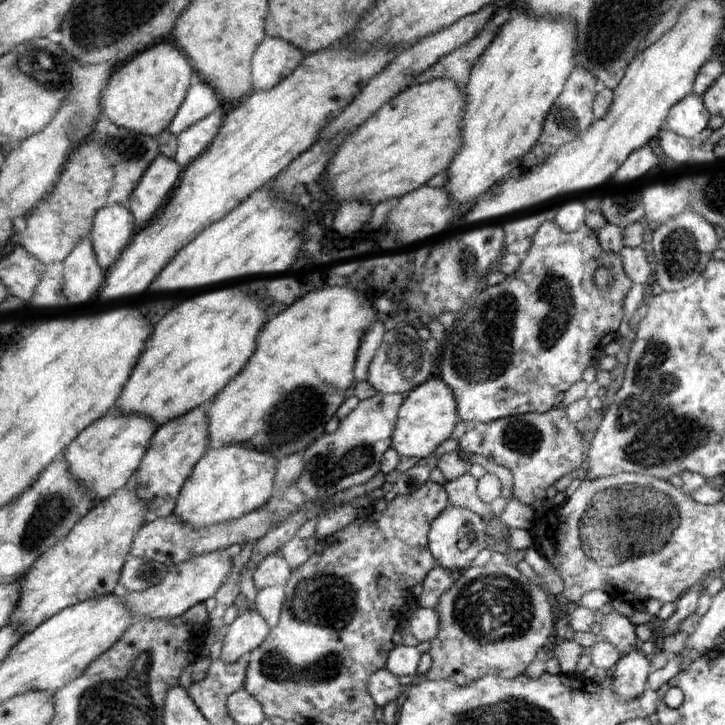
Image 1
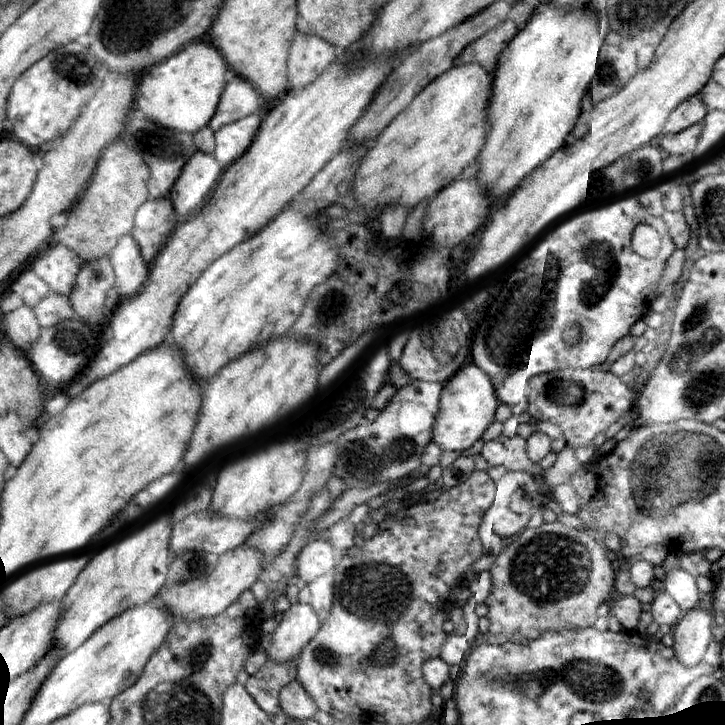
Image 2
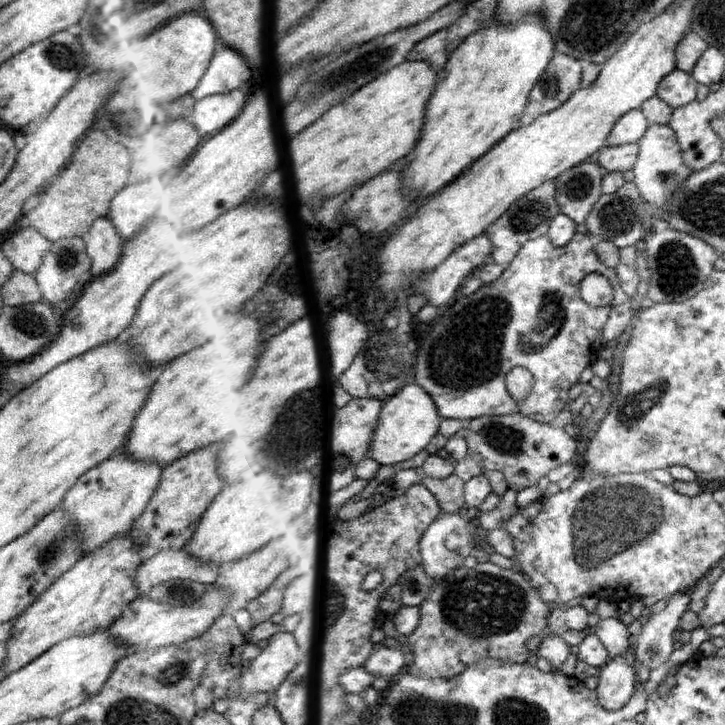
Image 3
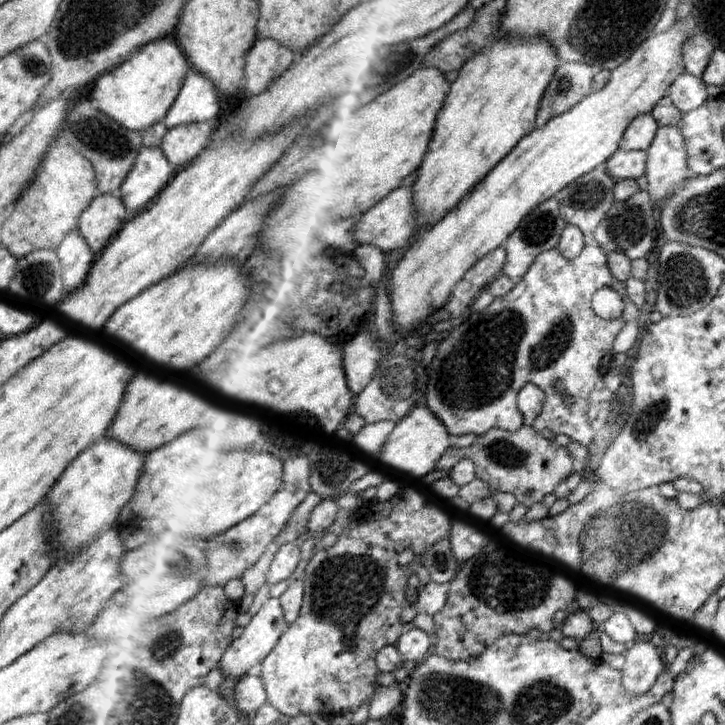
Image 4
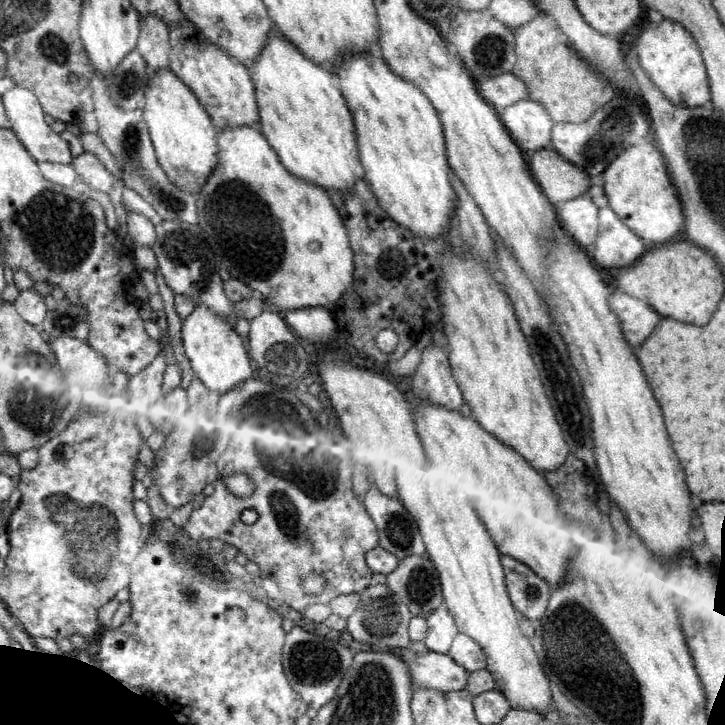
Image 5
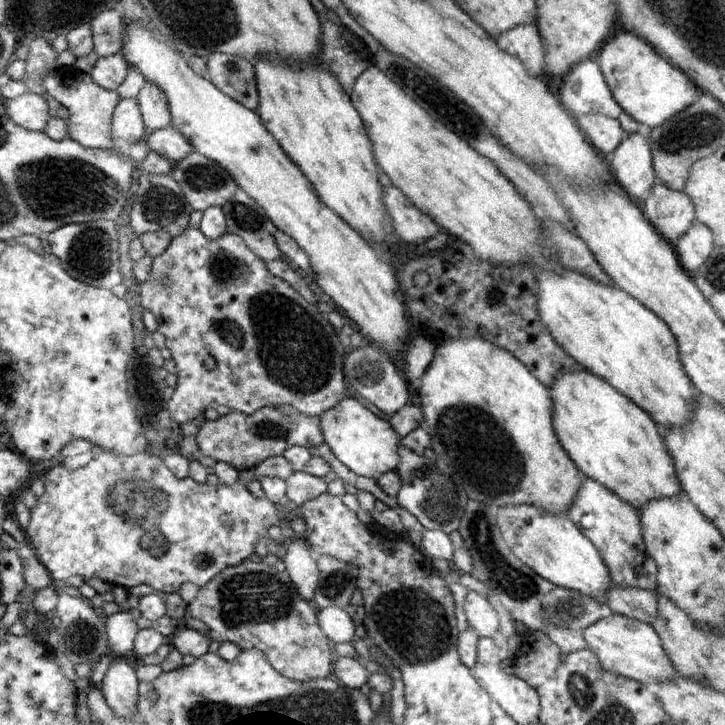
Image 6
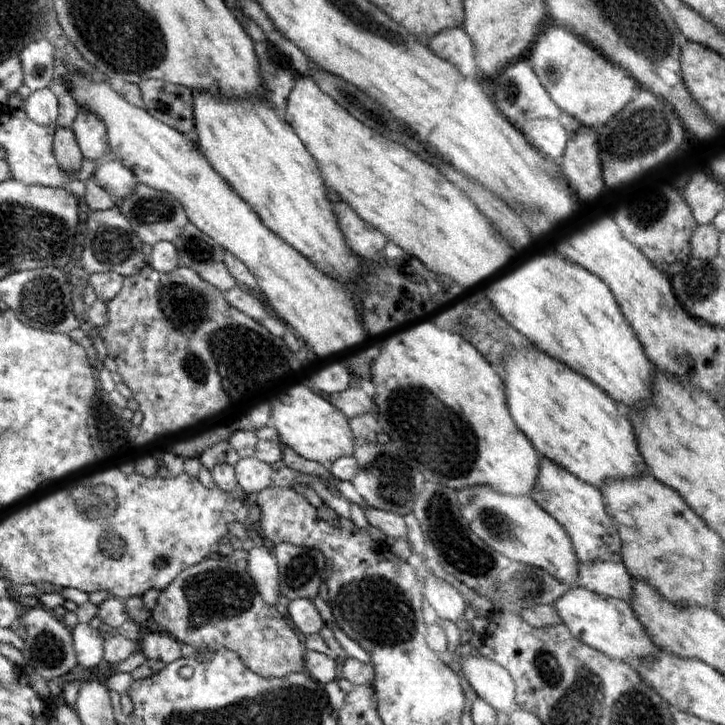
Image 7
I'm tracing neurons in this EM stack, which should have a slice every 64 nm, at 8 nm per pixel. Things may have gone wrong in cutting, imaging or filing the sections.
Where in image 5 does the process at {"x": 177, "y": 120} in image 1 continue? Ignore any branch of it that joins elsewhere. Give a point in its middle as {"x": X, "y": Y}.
{"x": 615, "y": 245}

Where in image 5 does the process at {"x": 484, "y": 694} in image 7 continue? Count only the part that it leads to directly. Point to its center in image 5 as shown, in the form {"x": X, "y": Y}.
{"x": 22, "y": 111}

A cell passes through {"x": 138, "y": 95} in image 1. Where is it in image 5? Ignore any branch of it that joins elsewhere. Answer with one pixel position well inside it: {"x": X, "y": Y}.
{"x": 635, "y": 185}

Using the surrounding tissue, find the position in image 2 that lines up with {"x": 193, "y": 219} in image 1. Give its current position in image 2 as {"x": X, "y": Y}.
{"x": 236, "y": 219}

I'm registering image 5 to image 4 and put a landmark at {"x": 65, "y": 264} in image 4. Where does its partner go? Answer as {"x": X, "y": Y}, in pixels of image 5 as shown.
{"x": 495, "y": 77}

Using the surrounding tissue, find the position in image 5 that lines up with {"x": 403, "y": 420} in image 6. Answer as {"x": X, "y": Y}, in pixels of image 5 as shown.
{"x": 245, "y": 309}

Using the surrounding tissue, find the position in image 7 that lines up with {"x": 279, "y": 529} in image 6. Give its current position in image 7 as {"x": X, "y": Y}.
{"x": 235, "y": 522}

